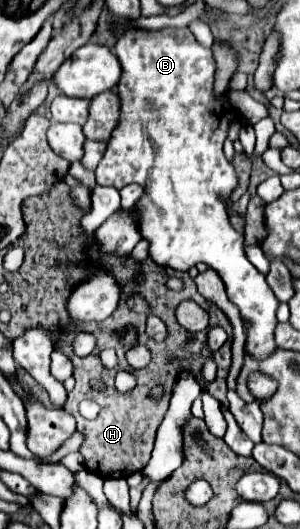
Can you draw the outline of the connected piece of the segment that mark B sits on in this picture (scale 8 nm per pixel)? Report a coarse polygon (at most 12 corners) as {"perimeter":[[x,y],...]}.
{"perimeter":[[188,27],[130,29],[98,185],[142,185],[150,259],[214,269],[246,349],[280,301],[228,219],[240,119]]}

